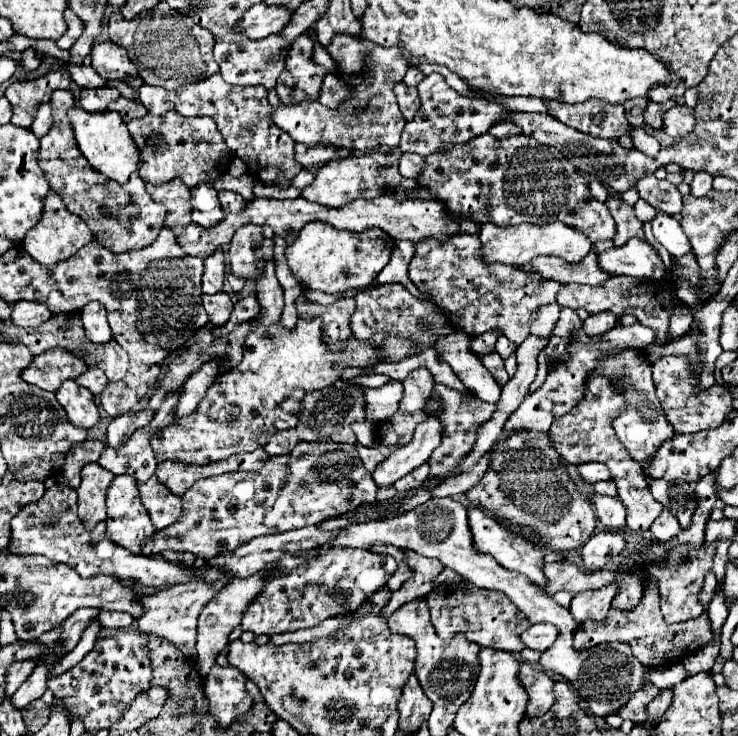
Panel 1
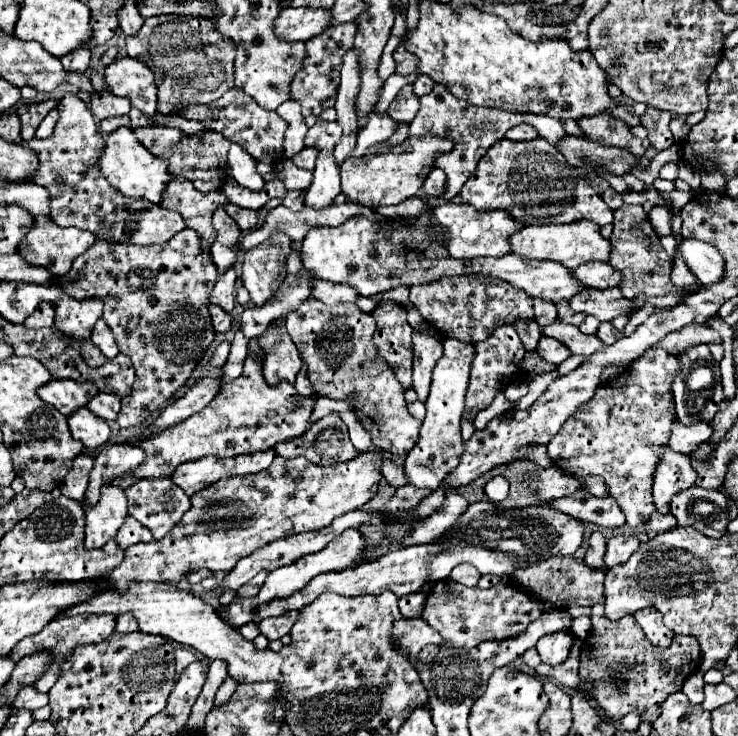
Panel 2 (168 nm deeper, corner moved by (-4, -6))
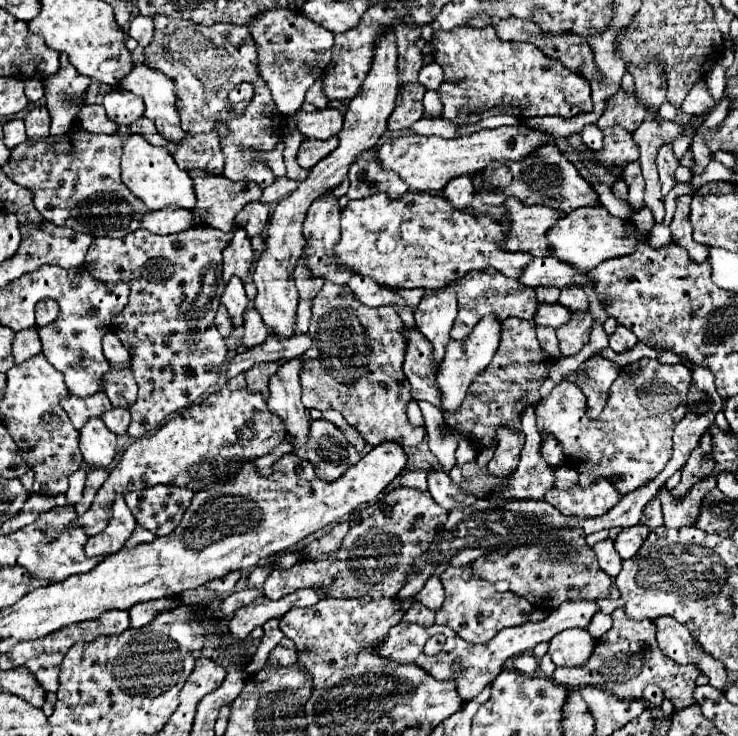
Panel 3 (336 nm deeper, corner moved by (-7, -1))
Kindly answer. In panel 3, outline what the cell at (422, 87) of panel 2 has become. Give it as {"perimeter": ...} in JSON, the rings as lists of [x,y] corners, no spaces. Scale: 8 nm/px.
{"perimeter":[[[428,63],[420,71],[420,83],[426,89],[438,89],[444,83],[444,71],[438,63]]]}

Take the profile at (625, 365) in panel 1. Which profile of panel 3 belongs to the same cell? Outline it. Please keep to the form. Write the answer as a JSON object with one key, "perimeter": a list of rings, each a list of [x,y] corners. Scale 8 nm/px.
{"perimeter":[[[706,477],[700,483],[694,485],[694,489],[690,489],[690,493],[680,499],[678,503],[672,501],[670,497],[662,499],[662,511],[664,511],[664,525],[666,527],[690,527],[696,525],[698,515],[700,515],[700,505],[706,493],[710,493],[716,487],[716,479],[714,477]]]}

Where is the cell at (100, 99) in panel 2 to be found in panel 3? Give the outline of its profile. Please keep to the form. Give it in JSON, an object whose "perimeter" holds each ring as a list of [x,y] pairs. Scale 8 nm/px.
{"perimeter":[[[110,91],[102,101],[108,117],[118,125],[130,125],[144,115],[144,101],[130,91]]]}

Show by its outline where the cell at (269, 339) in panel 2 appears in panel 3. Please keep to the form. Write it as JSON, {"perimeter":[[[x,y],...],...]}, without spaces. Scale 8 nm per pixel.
{"perimeter":[[[298,357],[282,365],[276,375],[272,375],[268,397],[268,409],[284,421],[286,435],[294,439],[294,451],[306,445],[310,431],[306,407],[300,401],[300,365],[302,361]]]}

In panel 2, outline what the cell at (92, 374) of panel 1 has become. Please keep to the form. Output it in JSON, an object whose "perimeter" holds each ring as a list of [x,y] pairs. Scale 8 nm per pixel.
{"perimeter":[[[97,392],[89,404],[87,404],[89,410],[93,410],[93,414],[97,414],[99,418],[103,420],[115,420],[119,408],[121,408],[121,402],[119,402],[119,396],[117,394],[105,394],[105,392]]]}

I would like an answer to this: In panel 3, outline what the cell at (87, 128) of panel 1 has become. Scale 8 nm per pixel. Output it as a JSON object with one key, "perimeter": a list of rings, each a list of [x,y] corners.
{"perimeter":[[[128,135],[124,141],[122,181],[152,211],[164,209],[168,205],[176,205],[176,207],[182,207],[188,211],[192,211],[196,207],[196,195],[194,195],[194,187],[192,187],[192,179],[190,179],[188,171],[184,171],[176,165],[174,157],[168,153],[166,147],[154,147],[140,135]]]}

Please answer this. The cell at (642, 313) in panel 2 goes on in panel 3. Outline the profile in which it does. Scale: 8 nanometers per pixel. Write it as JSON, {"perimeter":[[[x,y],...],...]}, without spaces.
{"perimeter":[[[616,327],[616,331],[610,335],[610,349],[616,351],[616,353],[628,351],[628,349],[632,349],[636,343],[638,343],[636,335],[634,335],[630,329],[624,329],[624,327]]]}

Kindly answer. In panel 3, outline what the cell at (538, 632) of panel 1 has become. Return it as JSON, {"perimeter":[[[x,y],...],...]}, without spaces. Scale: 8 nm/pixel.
{"perimeter":[[[566,629],[550,643],[548,655],[556,667],[580,667],[594,653],[596,639],[586,629]]]}

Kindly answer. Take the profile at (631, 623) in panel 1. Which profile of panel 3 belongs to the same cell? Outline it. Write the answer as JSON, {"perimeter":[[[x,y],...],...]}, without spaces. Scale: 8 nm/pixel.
{"perimeter":[[[617,608],[611,613],[612,627],[604,637],[598,639],[596,653],[590,657],[588,665],[580,669],[556,669],[554,681],[564,687],[578,687],[578,685],[594,685],[612,693],[616,697],[642,697],[646,685],[654,683],[664,689],[666,699],[674,703],[674,709],[694,705],[694,681],[700,671],[694,665],[678,665],[670,657],[666,657],[658,649],[658,641],[654,635],[652,621],[634,621],[628,617],[623,608]]]}

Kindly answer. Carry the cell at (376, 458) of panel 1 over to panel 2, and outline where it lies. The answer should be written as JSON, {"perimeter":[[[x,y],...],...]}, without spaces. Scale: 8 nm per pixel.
{"perimeter":[[[385,460],[385,462],[383,462],[381,474],[383,474],[383,478],[385,478],[391,486],[395,486],[395,488],[407,484],[407,478],[403,476],[403,468],[399,468],[399,466],[397,466],[395,462],[391,462],[391,460]]]}

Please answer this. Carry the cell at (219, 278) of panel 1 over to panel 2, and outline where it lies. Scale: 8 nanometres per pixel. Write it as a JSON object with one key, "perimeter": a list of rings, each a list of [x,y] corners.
{"perimeter":[[[231,266],[217,276],[217,282],[211,290],[209,302],[221,306],[223,310],[233,310],[233,306],[235,306],[235,282],[237,282],[237,274]]]}

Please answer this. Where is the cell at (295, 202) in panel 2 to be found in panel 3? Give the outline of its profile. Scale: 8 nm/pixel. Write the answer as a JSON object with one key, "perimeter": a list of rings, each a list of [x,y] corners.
{"perimeter":[[[388,29],[388,33],[384,33],[384,37],[380,37],[380,41],[376,45],[372,69],[364,81],[362,93],[348,103],[348,111],[344,113],[344,127],[338,133],[340,145],[328,157],[324,157],[324,161],[316,163],[310,171],[310,177],[304,183],[300,183],[296,191],[292,191],[288,197],[284,197],[280,203],[277,203],[276,209],[272,213],[272,221],[268,225],[268,237],[266,237],[266,251],[260,255],[260,259],[256,263],[256,271],[252,275],[252,281],[258,287],[254,307],[262,315],[262,321],[270,329],[268,331],[270,335],[278,335],[284,339],[284,337],[292,337],[296,333],[298,289],[294,285],[292,271],[294,271],[298,259],[302,257],[302,249],[304,249],[304,241],[306,241],[306,237],[302,235],[302,223],[308,215],[310,205],[316,199],[320,199],[322,195],[334,191],[346,179],[346,173],[348,173],[348,167],[352,165],[352,161],[360,153],[376,147],[378,139],[386,131],[386,121],[396,107],[396,95],[398,95],[396,59],[398,59],[396,35],[392,29]]]}

